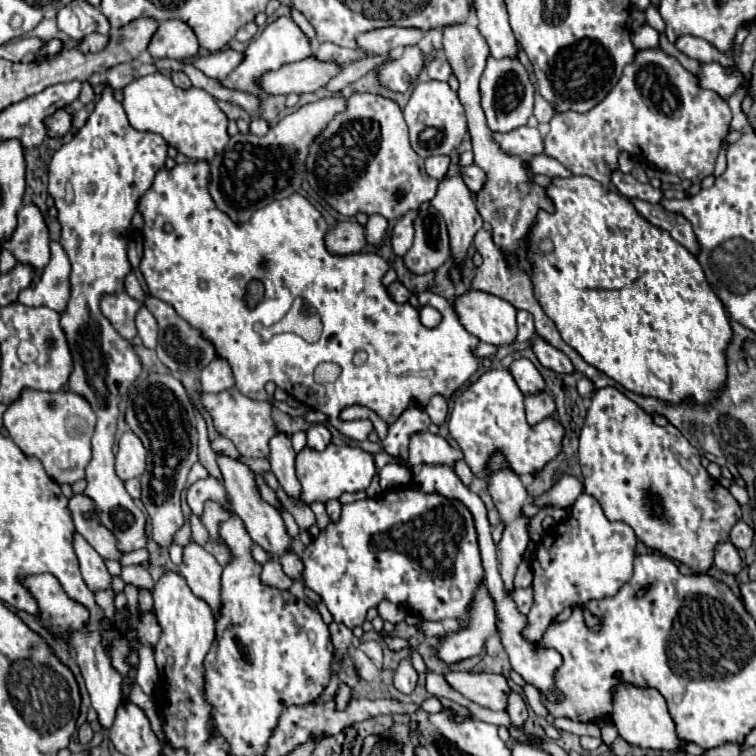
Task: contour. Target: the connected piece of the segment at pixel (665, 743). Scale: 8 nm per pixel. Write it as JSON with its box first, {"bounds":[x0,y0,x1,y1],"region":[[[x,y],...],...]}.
{"bounds":[613,682,685,750],"region":[[[619,682],[617,690],[613,690],[613,724],[629,744],[653,750],[681,750],[685,742],[681,742],[675,734],[675,724],[667,712],[665,698],[653,688],[629,686],[629,682]]]}

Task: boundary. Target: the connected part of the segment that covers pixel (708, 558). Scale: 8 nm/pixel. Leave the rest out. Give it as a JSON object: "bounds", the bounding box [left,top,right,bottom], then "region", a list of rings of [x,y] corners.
{"bounds":[579,386,741,574],"region":[[[615,386],[597,390],[589,402],[585,424],[579,436],[579,464],[583,470],[585,492],[591,494],[603,508],[609,520],[623,520],[633,528],[637,538],[663,556],[691,568],[693,574],[707,574],[713,566],[715,546],[729,540],[735,522],[741,520],[741,506],[727,488],[701,466],[701,454],[673,426],[657,426],[641,406],[629,400]]]}

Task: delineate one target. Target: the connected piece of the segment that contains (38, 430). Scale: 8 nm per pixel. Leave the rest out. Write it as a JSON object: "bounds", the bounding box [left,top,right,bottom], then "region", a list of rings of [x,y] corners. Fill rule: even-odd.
{"bounds":[3,388,95,484],"region":[[[25,388],[17,402],[11,402],[3,414],[9,438],[27,454],[37,458],[49,478],[57,484],[75,484],[85,478],[85,466],[91,460],[91,436],[95,430],[95,412],[85,398],[71,390],[39,392]]]}

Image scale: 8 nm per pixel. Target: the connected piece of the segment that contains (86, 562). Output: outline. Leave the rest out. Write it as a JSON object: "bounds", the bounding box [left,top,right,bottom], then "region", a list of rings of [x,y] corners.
{"bounds":[73,532,111,592],"region":[[[73,532],[73,550],[77,554],[81,574],[83,574],[85,584],[89,586],[89,590],[97,592],[97,590],[111,588],[111,574],[107,572],[103,558],[77,532]]]}

